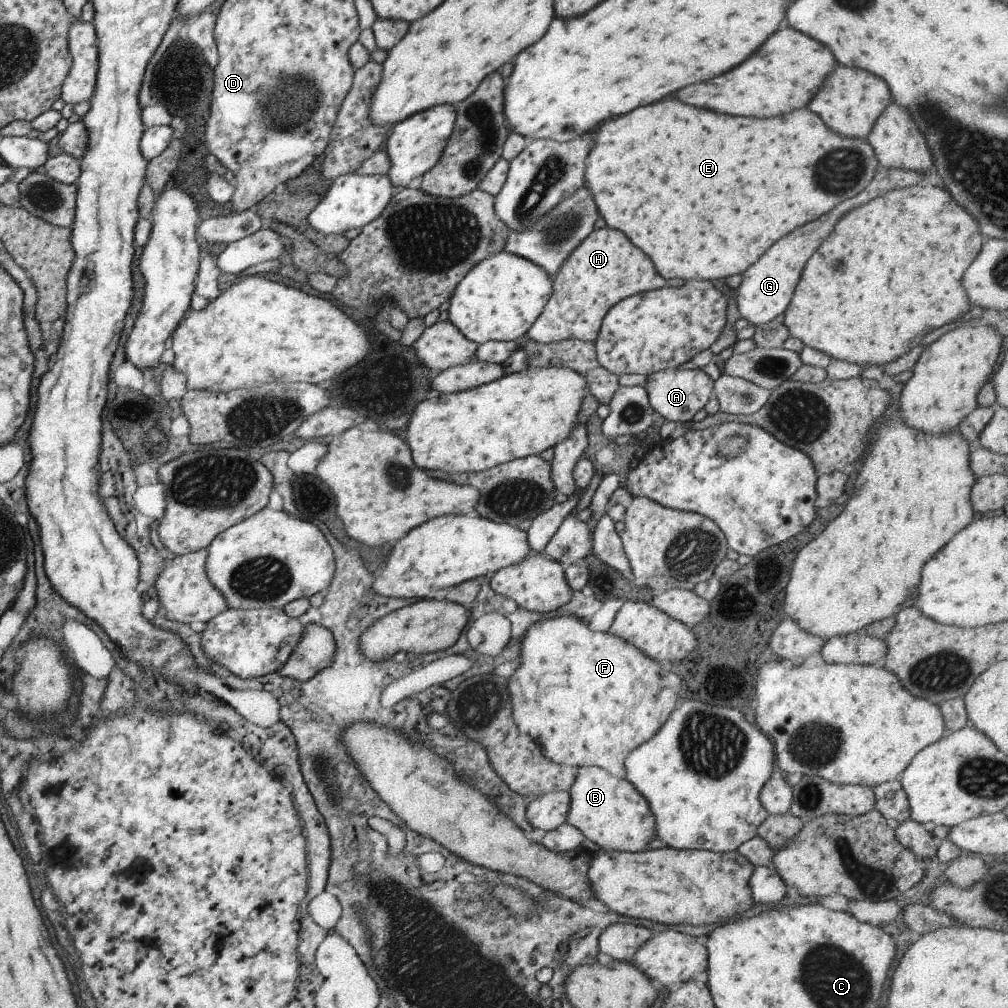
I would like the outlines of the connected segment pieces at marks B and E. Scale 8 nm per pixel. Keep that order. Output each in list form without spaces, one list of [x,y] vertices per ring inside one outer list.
[[[582,766],[576,768],[575,780],[567,792],[570,794],[570,803],[566,823],[577,828],[585,839],[597,845],[599,852],[640,853],[650,849],[649,842],[656,838],[656,822],[647,801],[629,781],[618,779],[597,767]]]
[[[667,98],[661,102],[655,102],[653,106],[635,108],[629,114],[623,114],[619,118],[605,120],[597,132],[595,132],[595,144],[591,152],[585,158],[584,186],[589,189],[593,202],[597,206],[599,216],[605,220],[609,228],[621,230],[635,246],[645,250],[649,258],[653,258],[653,264],[657,266],[657,272],[663,278],[705,278],[705,280],[719,280],[725,276],[735,276],[747,270],[757,258],[779,238],[789,234],[791,230],[803,226],[805,222],[811,222],[819,218],[821,214],[829,212],[839,202],[859,194],[871,179],[875,176],[877,162],[872,146],[863,139],[850,139],[831,132],[823,121],[810,110],[795,110],[789,114],[781,114],[777,118],[737,118],[727,114],[717,114],[705,108],[693,108],[689,104],[679,102],[677,98]]]

